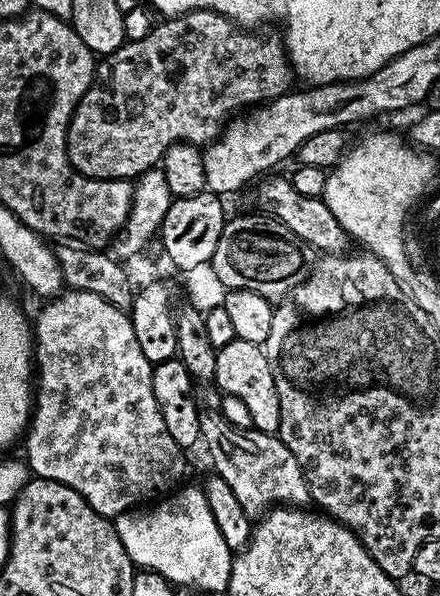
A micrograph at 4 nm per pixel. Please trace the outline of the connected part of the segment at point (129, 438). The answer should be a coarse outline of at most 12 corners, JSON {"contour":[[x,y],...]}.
{"contour":[[113,302],[33,324],[25,463],[114,518],[187,468]]}

